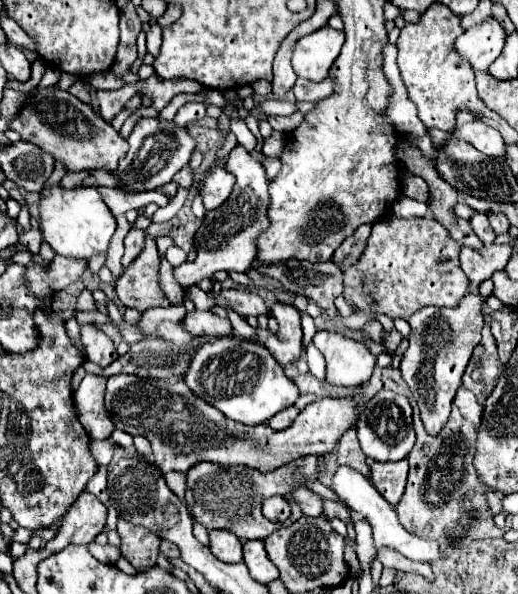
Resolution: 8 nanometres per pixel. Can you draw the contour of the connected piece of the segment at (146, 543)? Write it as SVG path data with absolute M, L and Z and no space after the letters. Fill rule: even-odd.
M125 519L117 521L117 533L121 537L121 555L133 567L137 567L137 571L147 571L155 565L157 549L161 543L161 539L155 533L137 527Z

